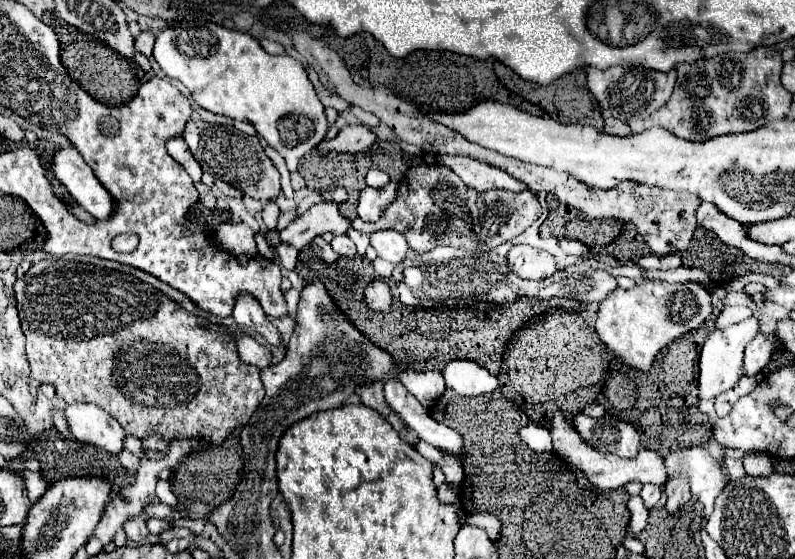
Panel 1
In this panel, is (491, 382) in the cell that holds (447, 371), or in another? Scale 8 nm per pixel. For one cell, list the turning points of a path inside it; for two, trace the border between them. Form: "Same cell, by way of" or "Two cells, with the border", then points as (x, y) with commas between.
Same cell, by way of (469, 378)

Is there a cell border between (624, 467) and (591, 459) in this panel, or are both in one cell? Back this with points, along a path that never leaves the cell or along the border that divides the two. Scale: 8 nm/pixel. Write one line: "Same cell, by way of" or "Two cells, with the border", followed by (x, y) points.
Same cell, by way of (608, 466)

